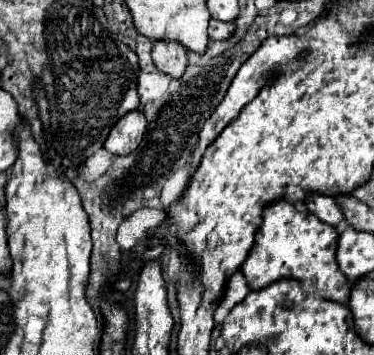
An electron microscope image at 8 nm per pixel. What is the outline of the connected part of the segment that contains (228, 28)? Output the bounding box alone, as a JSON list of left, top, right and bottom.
[208,19,234,39]

